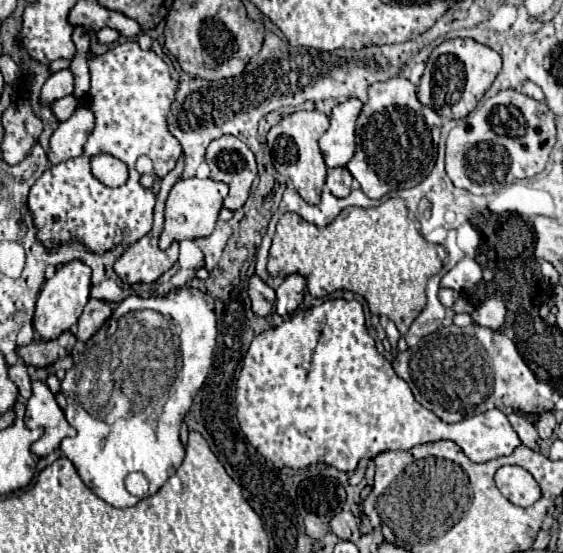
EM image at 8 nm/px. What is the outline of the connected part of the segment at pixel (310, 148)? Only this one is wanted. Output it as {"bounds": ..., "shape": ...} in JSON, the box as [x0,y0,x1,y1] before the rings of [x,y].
{"bounds":[268,110,330,204],"shape":[[[300,110],[290,116],[284,116],[268,132],[268,148],[272,154],[274,168],[294,184],[296,192],[308,204],[320,202],[320,192],[326,182],[326,164],[324,164],[322,152],[318,148],[318,140],[326,132],[328,124],[330,124],[330,120],[326,114],[322,114],[318,110]]]}

